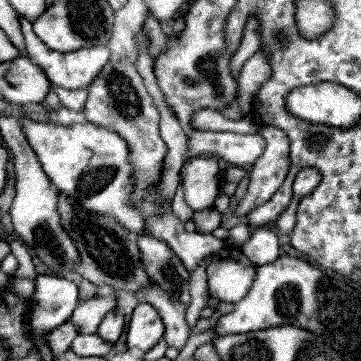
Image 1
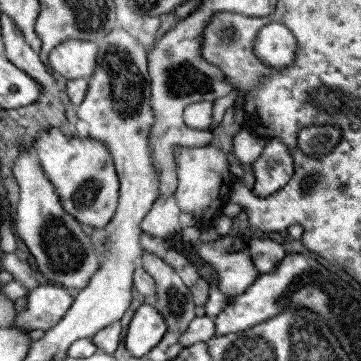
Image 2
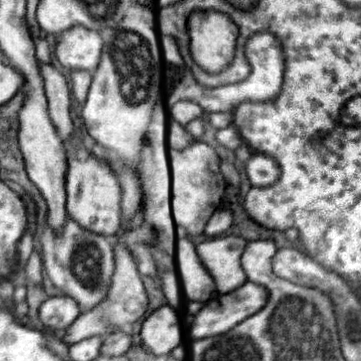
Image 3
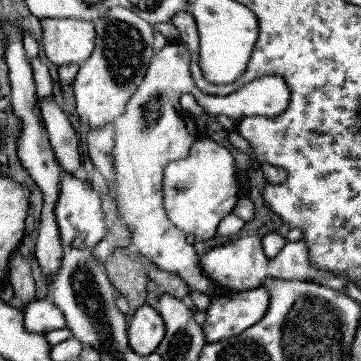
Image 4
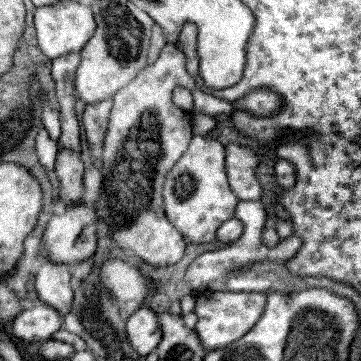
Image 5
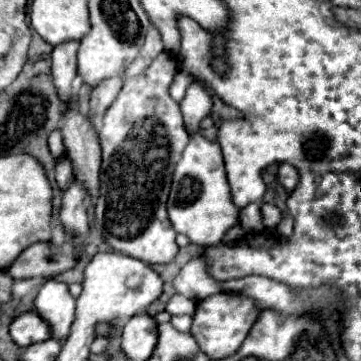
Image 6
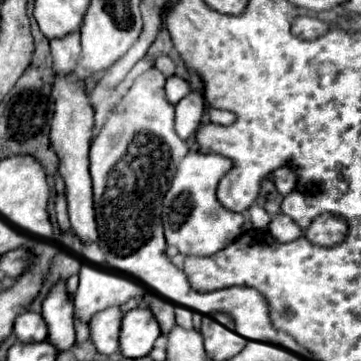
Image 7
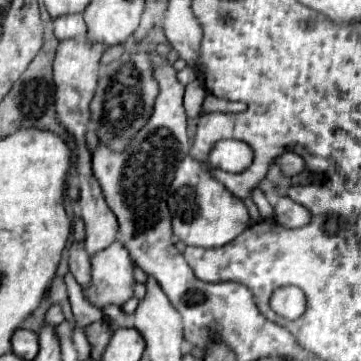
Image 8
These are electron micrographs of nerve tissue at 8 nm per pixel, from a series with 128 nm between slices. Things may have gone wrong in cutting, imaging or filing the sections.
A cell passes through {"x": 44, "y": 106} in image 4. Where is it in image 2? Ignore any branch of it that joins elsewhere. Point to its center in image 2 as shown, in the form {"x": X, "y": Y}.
{"x": 16, "y": 49}

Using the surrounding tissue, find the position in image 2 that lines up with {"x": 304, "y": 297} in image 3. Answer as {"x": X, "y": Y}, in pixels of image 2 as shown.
{"x": 313, "y": 296}

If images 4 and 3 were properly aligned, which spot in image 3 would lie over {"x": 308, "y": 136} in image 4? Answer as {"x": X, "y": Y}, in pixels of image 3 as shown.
{"x": 302, "y": 136}

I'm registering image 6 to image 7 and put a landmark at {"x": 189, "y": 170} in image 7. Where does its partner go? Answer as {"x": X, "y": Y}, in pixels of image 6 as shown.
{"x": 194, "y": 159}

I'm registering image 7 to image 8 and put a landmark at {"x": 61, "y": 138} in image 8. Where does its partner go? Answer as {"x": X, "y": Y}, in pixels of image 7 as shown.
{"x": 56, "y": 149}

